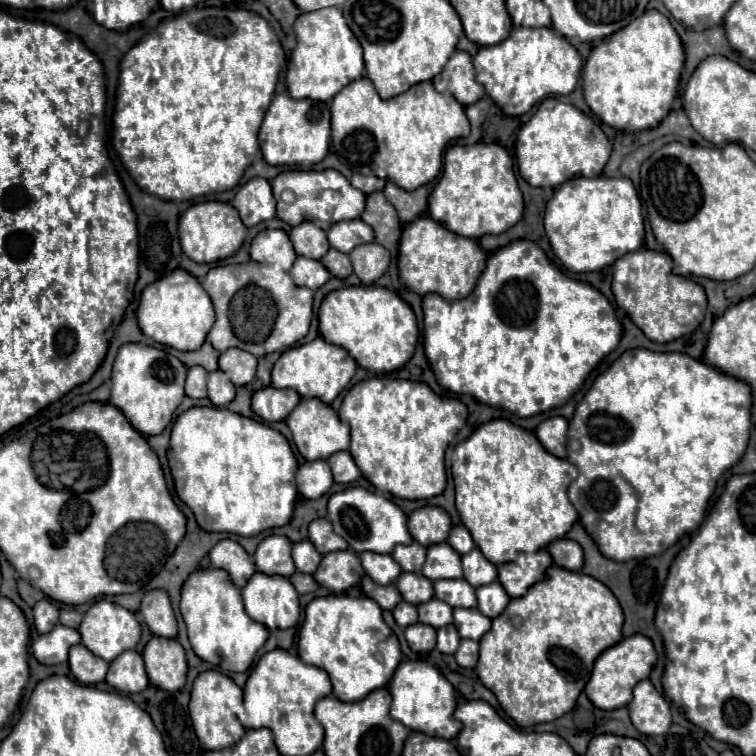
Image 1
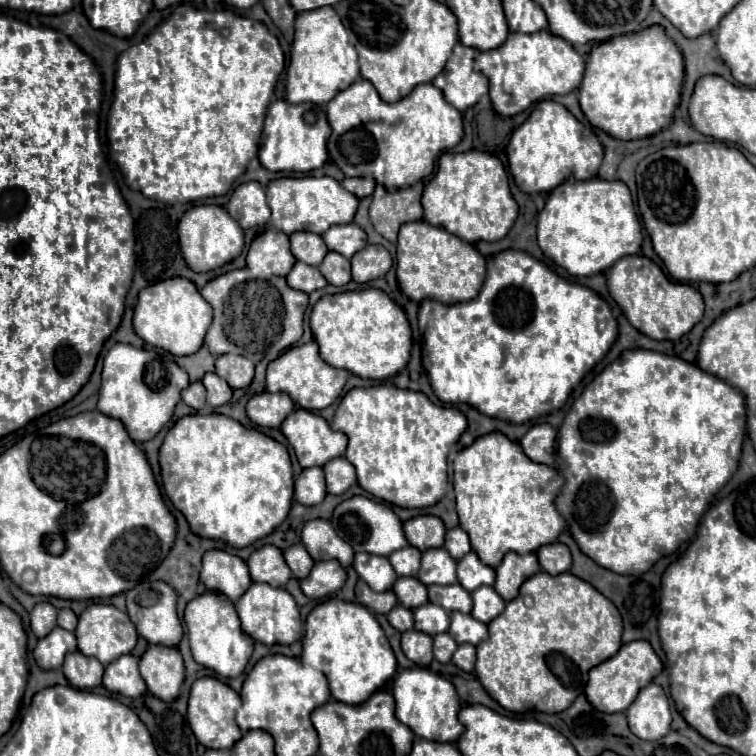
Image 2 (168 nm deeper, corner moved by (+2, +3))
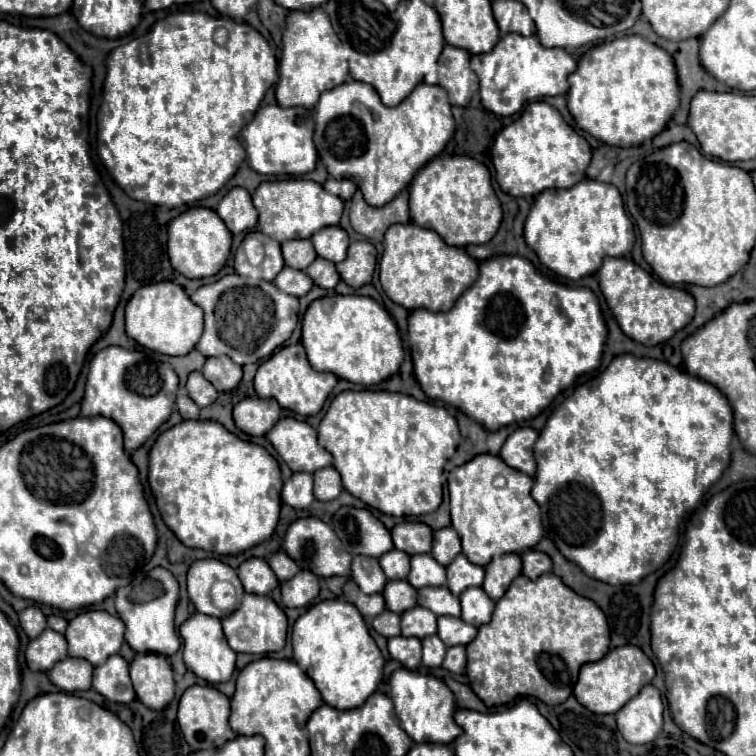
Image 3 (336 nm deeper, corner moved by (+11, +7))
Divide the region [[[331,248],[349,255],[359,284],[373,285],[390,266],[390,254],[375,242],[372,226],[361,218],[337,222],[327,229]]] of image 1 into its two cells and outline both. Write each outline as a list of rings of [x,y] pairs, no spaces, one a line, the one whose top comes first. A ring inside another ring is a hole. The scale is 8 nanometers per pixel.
[[[361,218],[337,222],[327,229],[327,238],[331,248],[349,255],[352,249],[361,244],[369,244],[375,241],[372,226],[365,224]]]
[[[375,241],[356,246],[349,254],[353,273],[361,285],[373,285],[381,278],[389,269],[390,259],[388,250]]]

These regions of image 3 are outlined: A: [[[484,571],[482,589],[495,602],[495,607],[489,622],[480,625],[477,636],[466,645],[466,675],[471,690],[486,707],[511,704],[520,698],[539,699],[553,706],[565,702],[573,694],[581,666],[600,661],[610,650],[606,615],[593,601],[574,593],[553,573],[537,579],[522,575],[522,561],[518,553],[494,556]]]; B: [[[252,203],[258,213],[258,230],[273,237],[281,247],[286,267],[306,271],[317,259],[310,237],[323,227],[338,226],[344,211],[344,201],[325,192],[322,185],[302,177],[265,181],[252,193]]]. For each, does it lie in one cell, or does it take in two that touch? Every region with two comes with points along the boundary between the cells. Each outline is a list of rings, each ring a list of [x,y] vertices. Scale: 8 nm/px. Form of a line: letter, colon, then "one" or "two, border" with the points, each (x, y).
A: two, border (521, 575), (519, 574), (508, 585), (504, 593), (495, 602)
B: two, border (309, 239), (293, 238), (285, 240), (280, 244)

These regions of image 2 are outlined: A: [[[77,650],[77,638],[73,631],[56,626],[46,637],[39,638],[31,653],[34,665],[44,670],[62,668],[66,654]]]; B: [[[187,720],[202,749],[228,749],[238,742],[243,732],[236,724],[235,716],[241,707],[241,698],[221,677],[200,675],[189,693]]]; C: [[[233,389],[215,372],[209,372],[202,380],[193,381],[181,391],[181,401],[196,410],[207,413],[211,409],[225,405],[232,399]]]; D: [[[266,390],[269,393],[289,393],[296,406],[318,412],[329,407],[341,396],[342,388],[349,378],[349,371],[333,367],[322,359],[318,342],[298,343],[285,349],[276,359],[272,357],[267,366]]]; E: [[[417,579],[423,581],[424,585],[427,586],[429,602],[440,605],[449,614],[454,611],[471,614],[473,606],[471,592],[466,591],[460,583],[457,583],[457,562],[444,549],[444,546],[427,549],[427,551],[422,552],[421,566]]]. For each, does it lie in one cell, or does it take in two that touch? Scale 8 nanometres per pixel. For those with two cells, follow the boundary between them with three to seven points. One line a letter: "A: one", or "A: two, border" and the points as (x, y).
A: one
B: one
C: two, border (202, 380), (201, 383), (206, 391), (205, 401), (210, 409)
D: one
E: two, border (456, 583), (432, 583), (427, 586)

